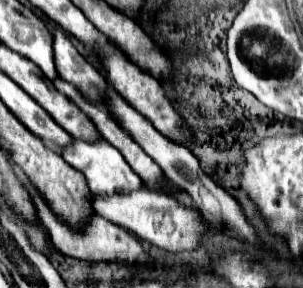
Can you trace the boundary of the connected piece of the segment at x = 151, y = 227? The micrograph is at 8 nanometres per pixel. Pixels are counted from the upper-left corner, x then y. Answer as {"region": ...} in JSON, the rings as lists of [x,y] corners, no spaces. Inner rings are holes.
{"region":[[[148,188],[134,190],[130,194],[94,194],[92,192],[92,210],[108,218],[110,222],[134,232],[140,240],[156,244],[168,252],[194,250],[202,242],[202,218],[194,208],[184,208],[178,200],[152,192]]]}

